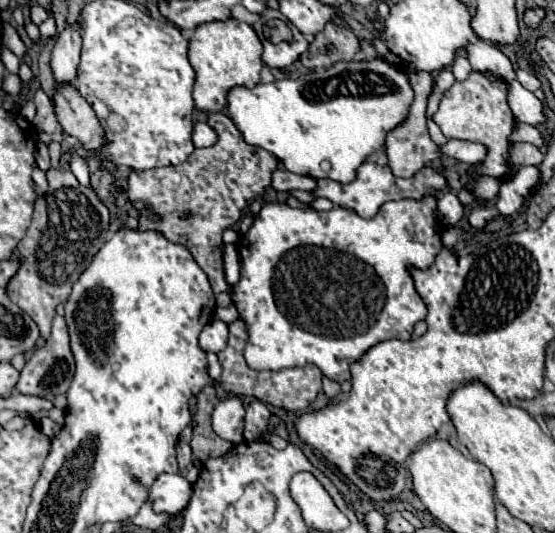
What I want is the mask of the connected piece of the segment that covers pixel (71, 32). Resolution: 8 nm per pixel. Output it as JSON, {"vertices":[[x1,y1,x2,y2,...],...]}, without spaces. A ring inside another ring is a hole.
{"vertices":[[67,27,59,37,51,53,51,71,57,85,75,83,77,67,79,67,81,39,75,27]]}

